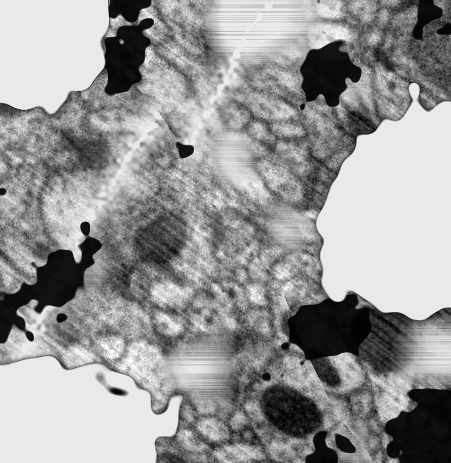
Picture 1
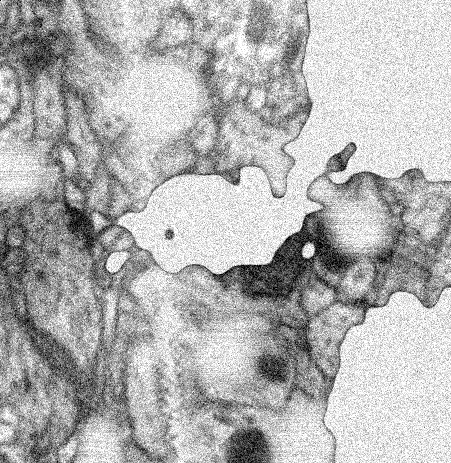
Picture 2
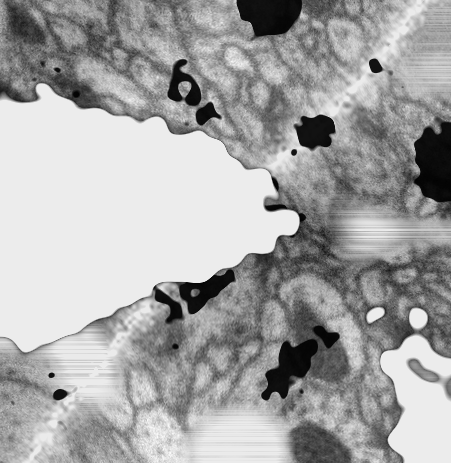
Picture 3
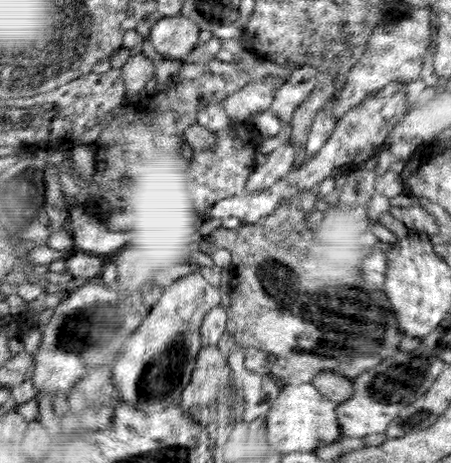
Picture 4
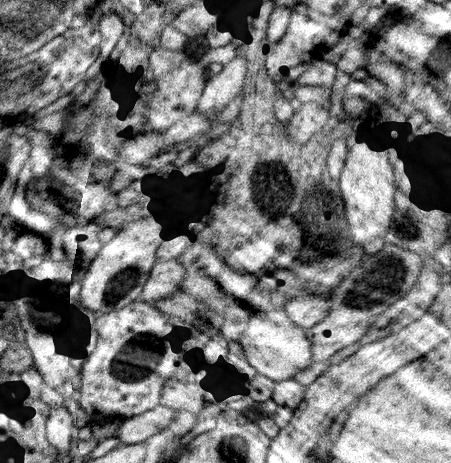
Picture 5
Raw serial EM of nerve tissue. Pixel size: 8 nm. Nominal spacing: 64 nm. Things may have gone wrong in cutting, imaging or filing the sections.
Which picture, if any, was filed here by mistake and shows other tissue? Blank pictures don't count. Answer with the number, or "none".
none

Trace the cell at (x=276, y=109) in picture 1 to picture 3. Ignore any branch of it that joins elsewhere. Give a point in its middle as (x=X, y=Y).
(x=271, y=69)

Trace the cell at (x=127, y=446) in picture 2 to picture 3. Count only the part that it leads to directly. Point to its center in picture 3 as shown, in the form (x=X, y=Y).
(x=377, y=376)

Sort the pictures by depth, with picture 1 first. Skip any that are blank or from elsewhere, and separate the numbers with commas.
1, 5, 4, 3, 2

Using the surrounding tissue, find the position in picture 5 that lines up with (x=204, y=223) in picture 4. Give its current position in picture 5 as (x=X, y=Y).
(x=164, y=150)

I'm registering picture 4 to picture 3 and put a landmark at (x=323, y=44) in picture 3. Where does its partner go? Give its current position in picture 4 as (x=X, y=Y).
(x=203, y=54)

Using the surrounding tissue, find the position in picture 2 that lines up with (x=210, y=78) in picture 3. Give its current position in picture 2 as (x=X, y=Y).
(x=97, y=165)

